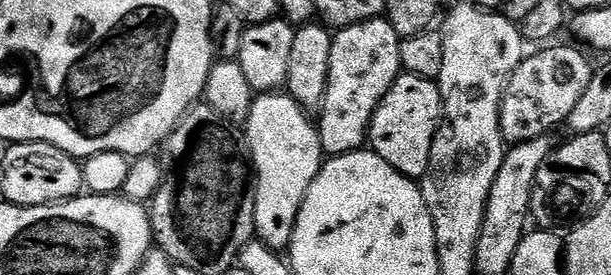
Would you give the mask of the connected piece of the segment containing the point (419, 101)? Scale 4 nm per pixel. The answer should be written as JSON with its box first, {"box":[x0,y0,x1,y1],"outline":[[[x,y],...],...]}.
{"box":[369,73,443,180],"outline":[[[400,73],[399,79],[385,92],[377,112],[373,112],[369,146],[385,164],[397,168],[406,178],[421,180],[429,168],[429,156],[435,133],[443,117],[443,101],[439,87],[430,78]]]}

